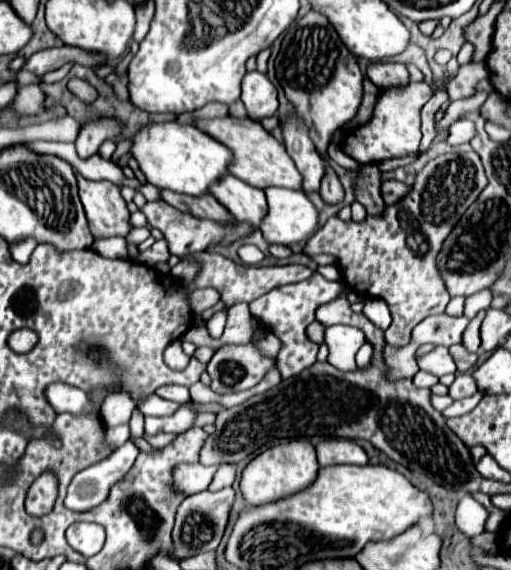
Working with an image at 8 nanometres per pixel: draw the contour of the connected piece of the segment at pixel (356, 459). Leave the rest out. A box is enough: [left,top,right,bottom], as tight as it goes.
[315,440,367,466]

